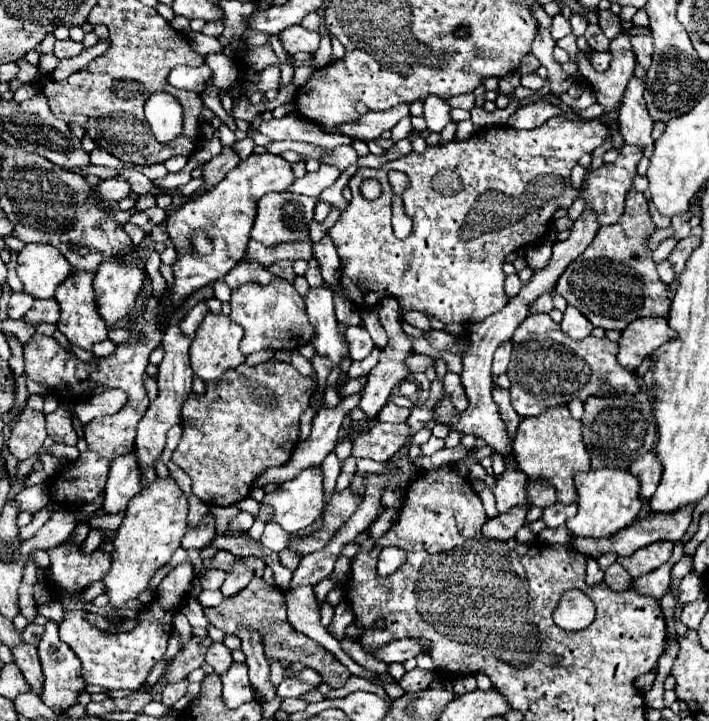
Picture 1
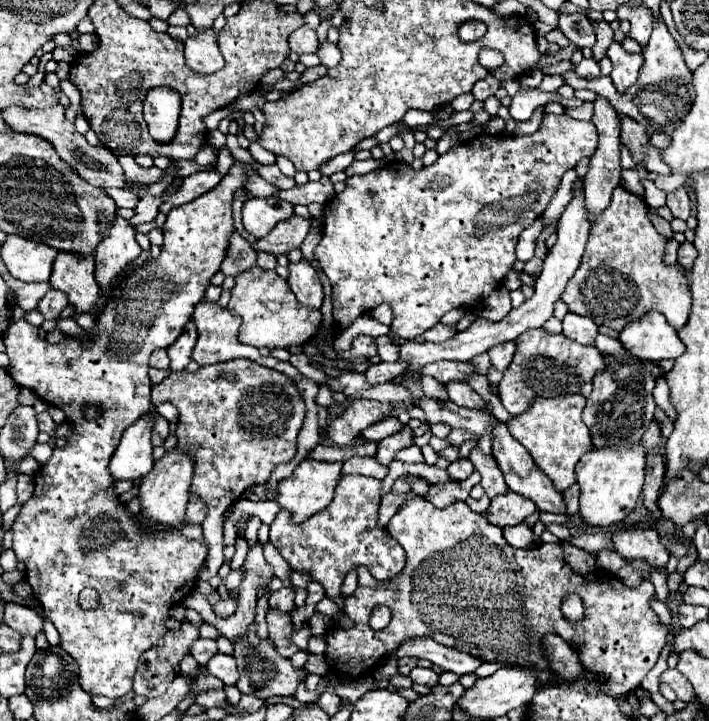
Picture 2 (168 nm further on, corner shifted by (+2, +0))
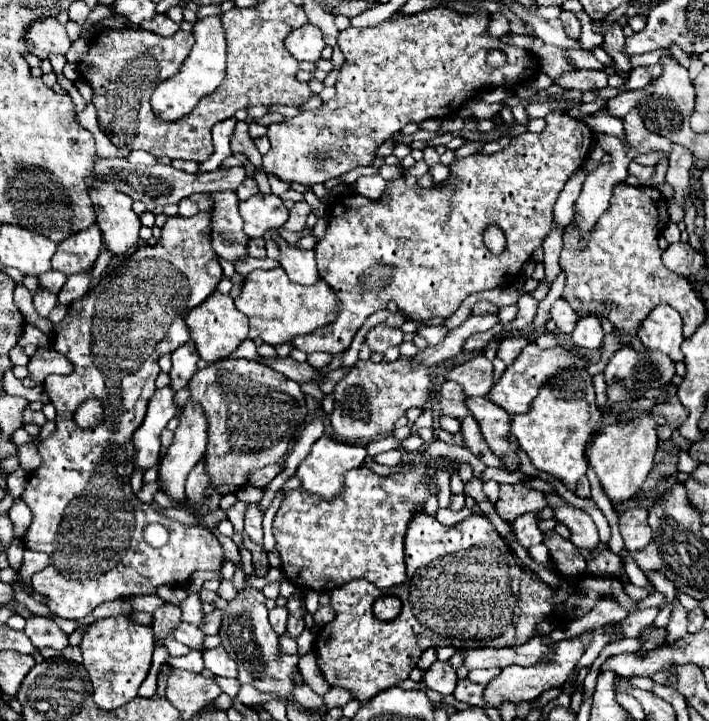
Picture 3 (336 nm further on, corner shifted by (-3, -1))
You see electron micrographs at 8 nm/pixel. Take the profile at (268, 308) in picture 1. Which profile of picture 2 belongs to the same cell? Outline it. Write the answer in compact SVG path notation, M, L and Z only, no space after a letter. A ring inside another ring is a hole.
M252 266L236 276L236 286L232 288L232 298L228 310L242 316L242 326L238 340L254 348L288 348L292 344L306 344L322 322L322 312L308 308L296 300L290 284L280 278L274 270L264 270Z

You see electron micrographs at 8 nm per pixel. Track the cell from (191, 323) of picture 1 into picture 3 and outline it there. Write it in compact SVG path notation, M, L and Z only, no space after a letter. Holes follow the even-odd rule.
M187 341L179 349L175 349L171 353L171 361L173 361L173 367L171 367L171 373L169 373L171 375L171 385L169 387L177 393L179 389L183 389L189 383L193 373L197 373L199 353L195 349L195 343Z

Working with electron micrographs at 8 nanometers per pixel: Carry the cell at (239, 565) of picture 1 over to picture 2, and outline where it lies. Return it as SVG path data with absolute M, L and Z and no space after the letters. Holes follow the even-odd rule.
M232 590L228 600L220 600L220 602L214 606L214 612L216 612L216 616L220 616L220 618L226 618L226 616L232 616L232 614L236 612L236 592L238 592L238 590Z

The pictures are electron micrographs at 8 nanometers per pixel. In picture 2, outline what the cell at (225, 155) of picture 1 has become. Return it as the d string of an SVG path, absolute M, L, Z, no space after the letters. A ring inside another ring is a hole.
M196 172L194 176L186 176L182 188L170 196L170 200L166 200L160 210L166 214L170 208L174 206L182 206L188 204L192 200L196 200L198 196L210 192L218 182L222 180L222 176L218 172Z

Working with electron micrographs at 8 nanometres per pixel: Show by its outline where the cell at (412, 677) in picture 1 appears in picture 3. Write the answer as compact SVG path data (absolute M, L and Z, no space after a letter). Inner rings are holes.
M435 661L425 673L423 673L423 683L433 689L439 691L441 695L451 695L455 691L457 685L457 675L455 669L449 663L439 663Z

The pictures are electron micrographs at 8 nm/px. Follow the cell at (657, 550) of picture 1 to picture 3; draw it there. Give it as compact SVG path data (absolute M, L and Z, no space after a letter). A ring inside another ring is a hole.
M625 509L619 517L619 529L627 551L639 551L651 541L647 509Z

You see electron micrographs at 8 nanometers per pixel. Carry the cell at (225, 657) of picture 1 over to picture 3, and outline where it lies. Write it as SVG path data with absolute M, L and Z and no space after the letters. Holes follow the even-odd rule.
M181 623L177 629L175 629L175 639L183 645L187 645L189 649L195 649L195 651L205 651L203 647L203 641L205 641L205 635L201 629L197 629L195 625L191 623Z

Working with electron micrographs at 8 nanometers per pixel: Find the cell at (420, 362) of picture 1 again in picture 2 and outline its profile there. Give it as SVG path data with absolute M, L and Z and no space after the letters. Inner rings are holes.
M440 360L440 362L432 362L426 364L422 368L422 374L428 374L432 378L436 378L440 384L448 384L452 380L456 382L466 382L472 374L476 374L476 368L472 362L468 364L460 364L460 362L450 362L450 360Z

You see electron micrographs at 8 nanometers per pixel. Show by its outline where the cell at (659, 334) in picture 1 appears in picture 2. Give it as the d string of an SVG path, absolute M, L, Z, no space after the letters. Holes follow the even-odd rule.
M648 312L640 320L628 324L628 328L620 332L620 342L636 358L674 360L684 352L678 332L660 312Z

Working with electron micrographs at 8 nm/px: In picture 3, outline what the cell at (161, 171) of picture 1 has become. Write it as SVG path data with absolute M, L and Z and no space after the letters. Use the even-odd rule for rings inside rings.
M131 151L131 153L127 155L127 159L129 159L131 163L139 163L139 165L155 165L155 163L157 163L157 157L153 157L153 155L147 153L147 151Z

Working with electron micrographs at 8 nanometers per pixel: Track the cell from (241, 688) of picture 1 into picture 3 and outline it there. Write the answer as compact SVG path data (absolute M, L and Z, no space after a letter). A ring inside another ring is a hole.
M215 647L215 649L205 651L203 659L205 659L205 667L209 671L213 671L215 675L231 677L231 679L237 677L237 663L225 653L223 647Z

